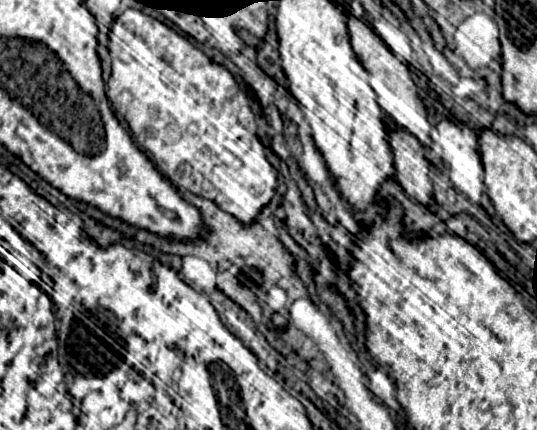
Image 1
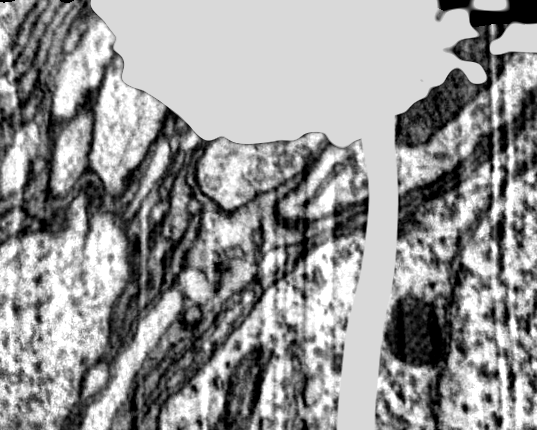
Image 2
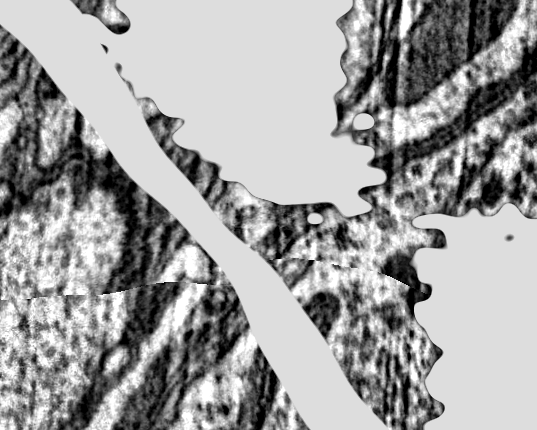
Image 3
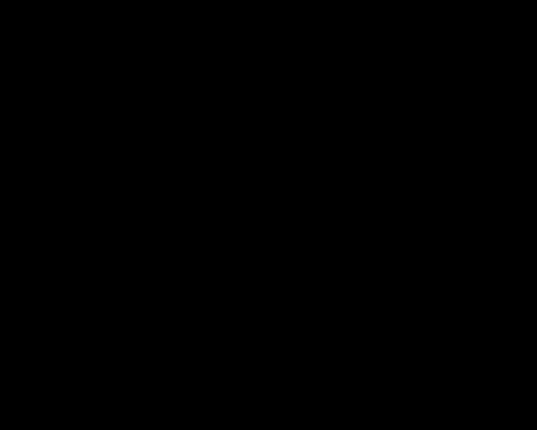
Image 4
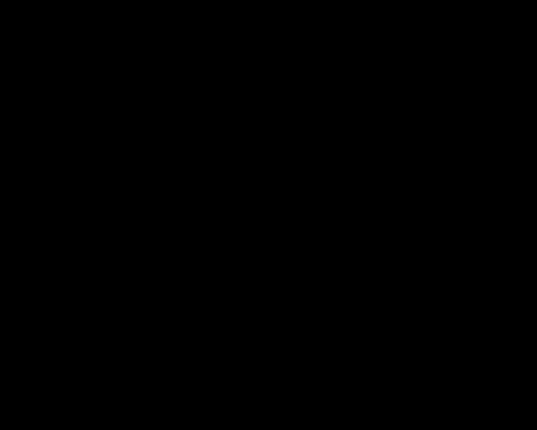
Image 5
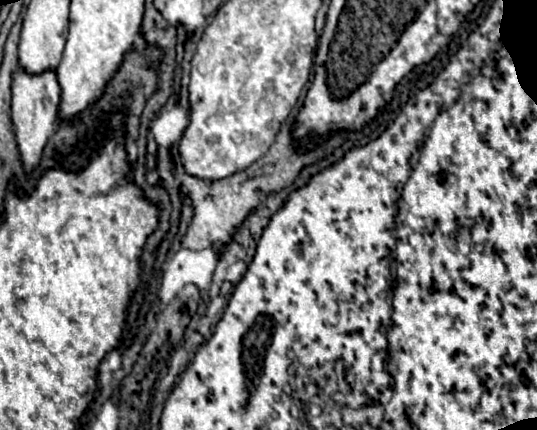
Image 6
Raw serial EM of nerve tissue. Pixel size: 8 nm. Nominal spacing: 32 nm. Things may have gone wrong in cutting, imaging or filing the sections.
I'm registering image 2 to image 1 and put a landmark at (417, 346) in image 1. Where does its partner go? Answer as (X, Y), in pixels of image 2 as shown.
(57, 345)

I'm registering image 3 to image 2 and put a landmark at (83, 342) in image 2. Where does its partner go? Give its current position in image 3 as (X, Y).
(99, 329)

